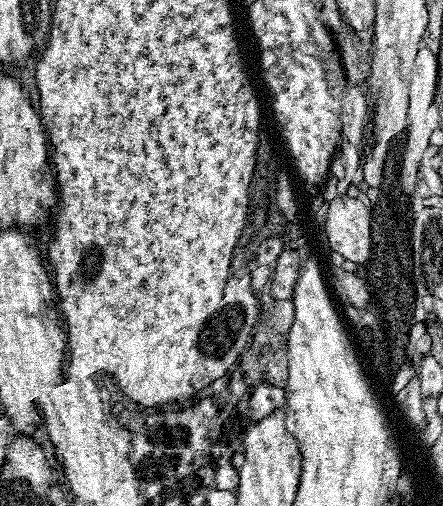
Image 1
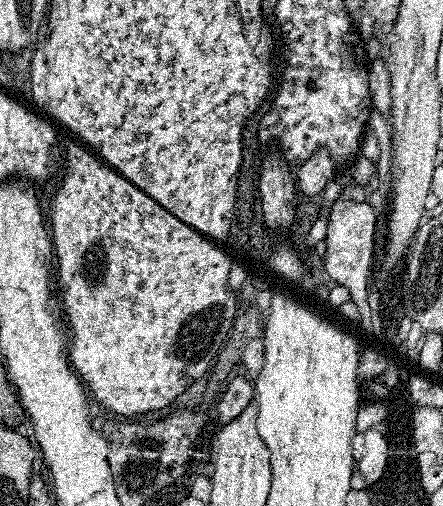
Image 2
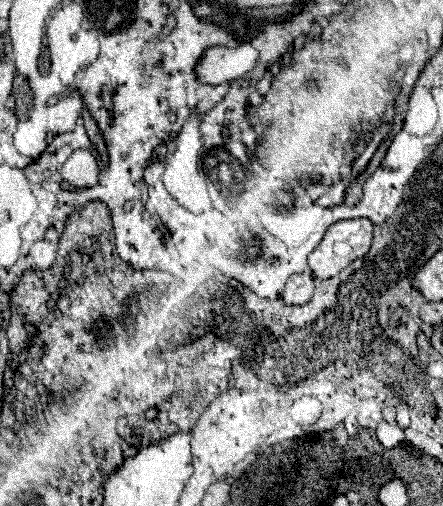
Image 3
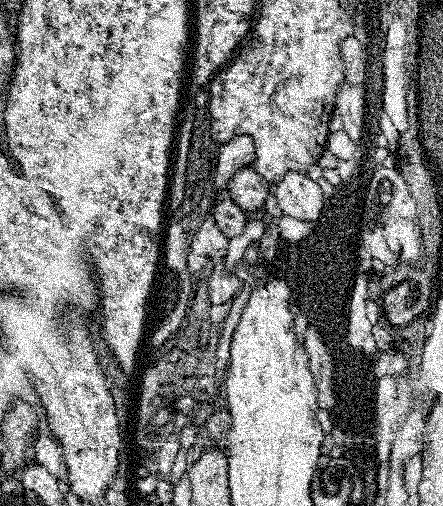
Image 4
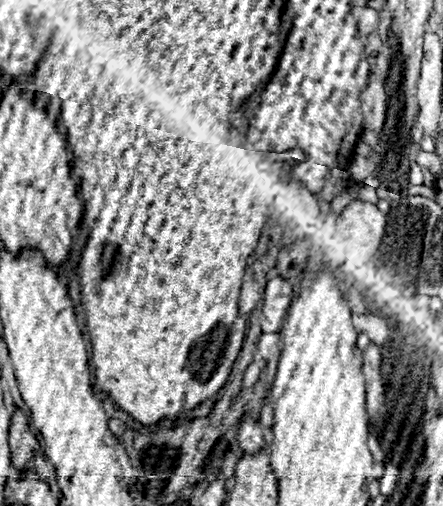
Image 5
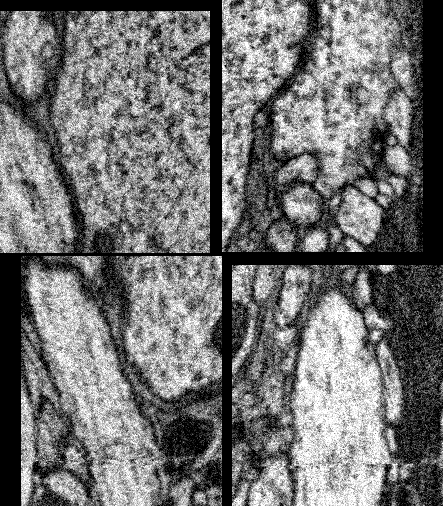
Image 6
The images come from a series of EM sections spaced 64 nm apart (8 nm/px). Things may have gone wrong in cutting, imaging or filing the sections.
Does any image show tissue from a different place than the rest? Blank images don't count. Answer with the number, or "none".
3

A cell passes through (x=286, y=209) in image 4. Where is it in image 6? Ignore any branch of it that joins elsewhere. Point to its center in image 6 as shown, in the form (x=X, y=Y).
(x=361, y=218)

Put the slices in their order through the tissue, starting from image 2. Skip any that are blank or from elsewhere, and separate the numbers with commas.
2, 1, 5, 6, 4

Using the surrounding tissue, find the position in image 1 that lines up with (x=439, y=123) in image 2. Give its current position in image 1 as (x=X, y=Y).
(x=439, y=115)

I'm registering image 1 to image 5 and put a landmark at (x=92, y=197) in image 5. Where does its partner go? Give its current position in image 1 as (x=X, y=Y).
(x=71, y=190)

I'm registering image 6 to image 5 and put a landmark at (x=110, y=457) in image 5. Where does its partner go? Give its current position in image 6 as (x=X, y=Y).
(x=138, y=440)

